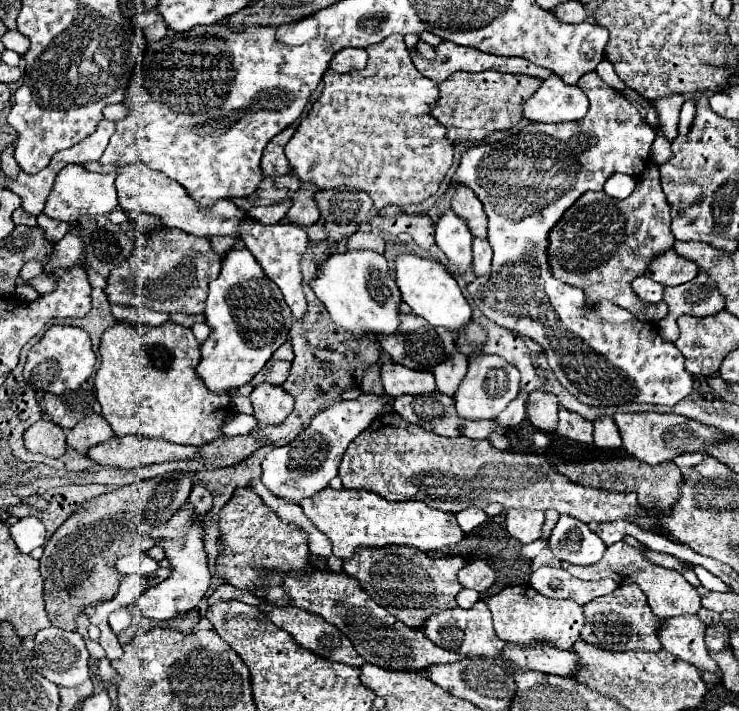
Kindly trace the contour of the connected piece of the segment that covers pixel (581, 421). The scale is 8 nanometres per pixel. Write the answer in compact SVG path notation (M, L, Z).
M560 407L558 411L558 427L556 427L556 433L560 437L566 437L566 439L572 439L576 443L592 443L592 421Z

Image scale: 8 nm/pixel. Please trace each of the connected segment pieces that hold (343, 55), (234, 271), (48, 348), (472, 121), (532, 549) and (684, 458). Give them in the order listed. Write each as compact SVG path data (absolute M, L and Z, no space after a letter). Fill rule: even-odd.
M342 49L330 61L330 69L336 73L350 73L354 69L364 69L368 63L366 49Z
M232 247L222 257L220 275L210 283L204 317L212 333L200 347L202 359L196 367L196 375L216 395L228 395L250 383L272 353L286 343L292 325L292 313L280 289L266 277L246 247Z
M52 325L44 337L30 349L28 361L24 365L24 377L34 391L48 391L48 393L64 393L66 389L78 389L92 371L94 371L96 355L92 351L90 337L80 327L62 327Z
M496 71L482 73L452 73L440 87L440 99L432 107L432 115L448 129L452 143L482 143L494 131L504 131L522 121L522 103L540 87L540 79L526 75L506 75Z
M534 541L534 543L528 543L528 545L522 545L522 549L520 549L520 559L524 559L524 561L530 561L530 559L534 559L542 549L546 547L546 541Z
M686 453L686 455L678 455L678 457L674 459L674 463L676 463L678 467L694 467L694 465L698 465L702 459L704 459L702 453Z

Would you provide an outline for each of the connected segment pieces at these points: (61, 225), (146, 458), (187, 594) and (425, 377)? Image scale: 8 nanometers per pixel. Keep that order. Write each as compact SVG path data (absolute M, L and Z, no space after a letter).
M44 213L38 215L38 225L44 229L44 235L50 243L58 243L66 231L70 231L70 223L64 223L64 221L56 221L56 219L50 219L46 217Z
M126 435L126 437L108 439L96 447L90 447L86 455L100 465L134 469L140 465L192 459L196 457L196 447L174 445L162 439L144 437L144 435Z
M182 507L182 511L176 511L166 523L150 527L148 537L152 537L154 543L164 549L164 555L172 565L172 577L142 593L142 597L138 599L142 615L156 621L174 619L176 615L194 609L200 603L200 599L208 593L212 575L208 569L208 555L204 549L204 531L210 523L212 523L210 517L198 517L194 515L194 509Z
M398 363L382 365L382 383L384 383L384 391L392 397L436 391L434 375L430 371L414 371Z

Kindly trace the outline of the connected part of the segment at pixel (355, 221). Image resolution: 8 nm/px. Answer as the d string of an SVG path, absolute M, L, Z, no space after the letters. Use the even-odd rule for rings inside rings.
M324 189L318 191L316 201L320 209L336 209L334 217L324 225L328 229L330 249L336 247L342 235L352 235L358 231L360 223L370 219L372 199L364 191L356 189Z

